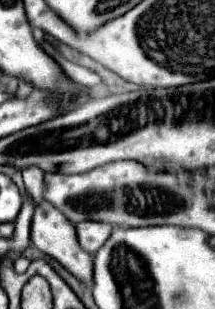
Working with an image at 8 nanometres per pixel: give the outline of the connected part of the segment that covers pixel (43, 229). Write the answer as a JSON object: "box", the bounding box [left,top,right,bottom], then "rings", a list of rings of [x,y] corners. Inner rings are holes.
{"box":[30,201,92,283],"rings":[[[44,201],[38,203],[32,215],[32,225],[30,225],[30,241],[46,255],[54,257],[56,261],[60,261],[72,275],[76,275],[80,281],[84,283],[92,283],[92,255],[88,255],[76,239],[76,227],[72,223],[68,223],[68,219],[64,219],[64,215],[60,215],[60,211],[56,211],[56,207],[52,207],[52,203]]]}

